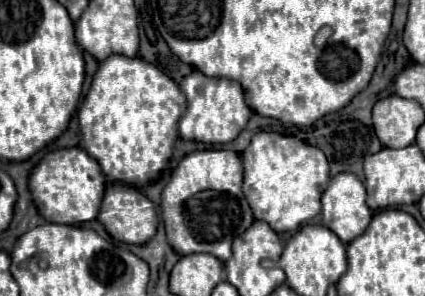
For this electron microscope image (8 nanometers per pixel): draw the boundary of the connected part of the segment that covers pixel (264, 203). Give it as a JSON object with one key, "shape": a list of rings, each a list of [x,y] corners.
{"shape":[[[260,131],[242,153],[244,195],[254,211],[254,219],[266,221],[276,233],[296,231],[304,221],[320,213],[322,191],[330,181],[328,159],[322,149],[304,143],[298,137]]]}

